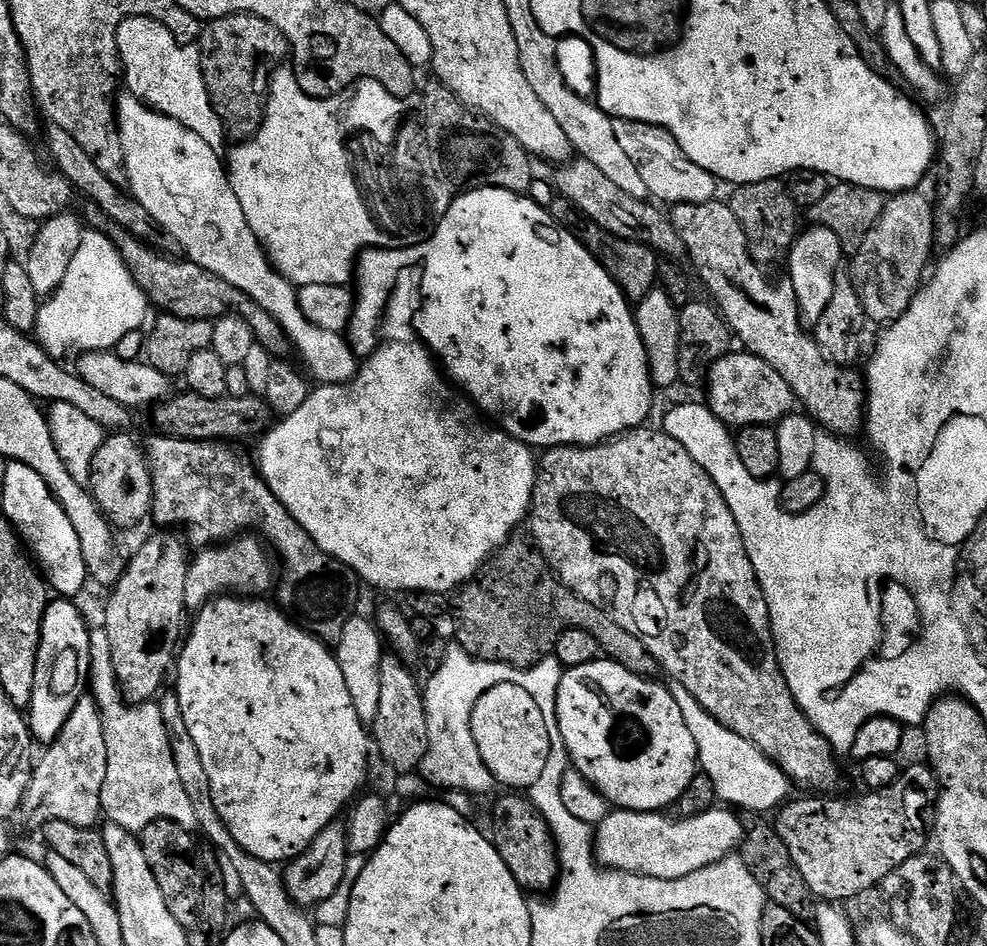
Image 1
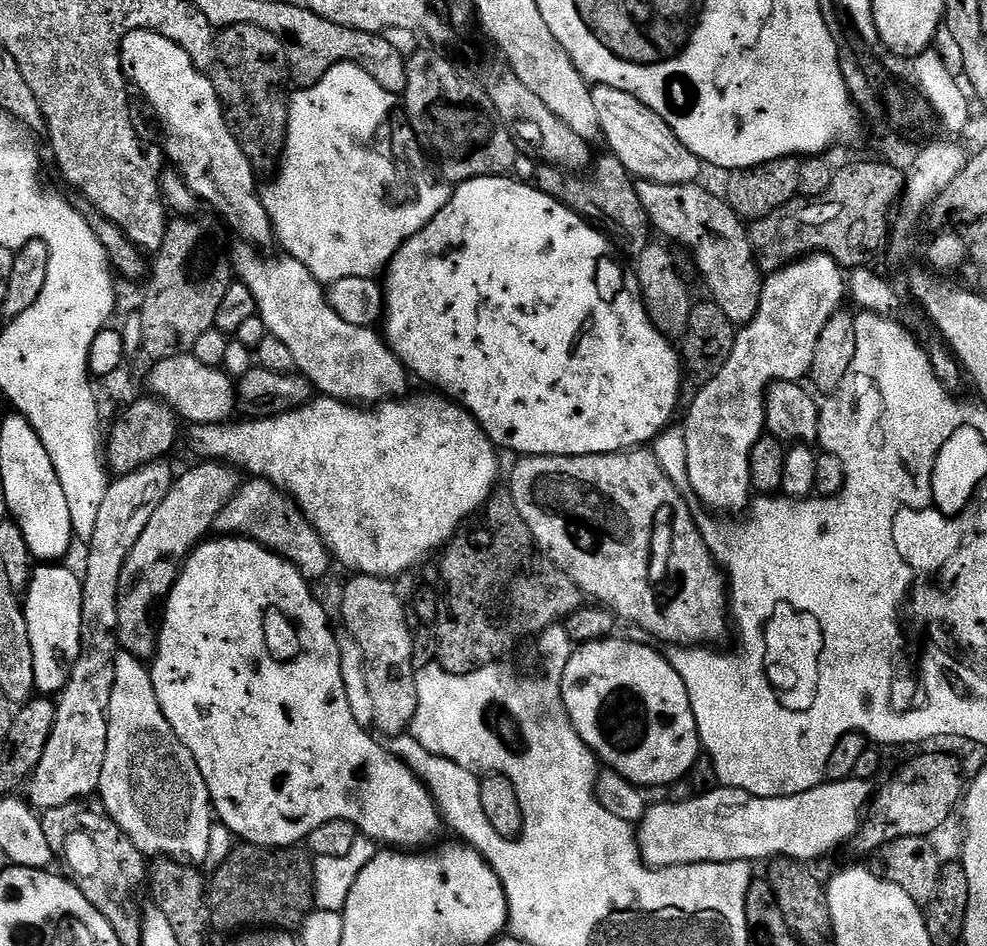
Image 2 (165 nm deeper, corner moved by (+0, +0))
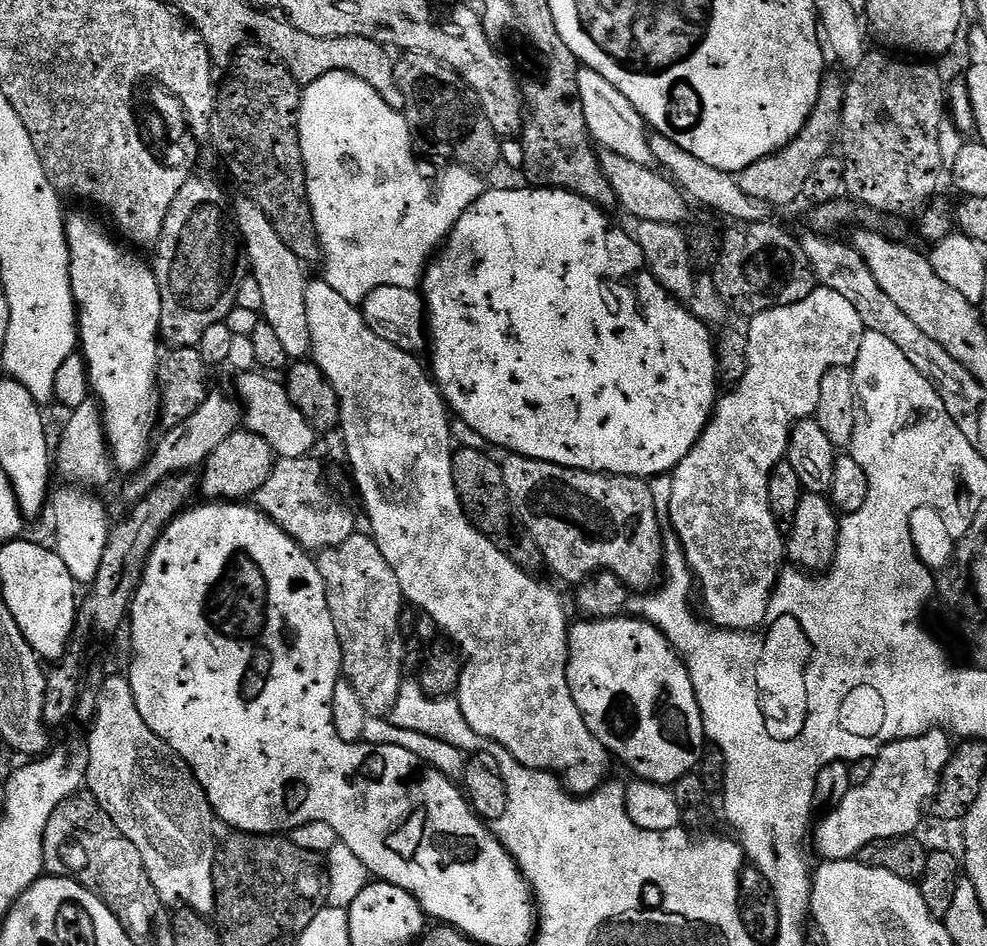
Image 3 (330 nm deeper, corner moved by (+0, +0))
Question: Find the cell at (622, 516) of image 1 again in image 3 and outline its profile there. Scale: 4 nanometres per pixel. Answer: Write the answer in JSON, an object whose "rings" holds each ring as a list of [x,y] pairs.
{"rings":[[[515,454],[507,457],[508,461],[503,461],[504,481],[506,490],[510,494],[510,502],[514,506],[516,516],[524,529],[534,538],[536,545],[542,550],[545,565],[553,568],[569,586],[575,586],[588,576],[593,576],[596,572],[613,572],[629,590],[648,590],[661,579],[664,554],[662,550],[662,535],[660,529],[662,523],[654,508],[654,499],[651,494],[651,486],[647,479],[638,476],[609,476],[606,472],[581,472],[579,468],[563,468],[561,464],[547,464],[544,460],[535,460],[529,456],[518,456]]]}

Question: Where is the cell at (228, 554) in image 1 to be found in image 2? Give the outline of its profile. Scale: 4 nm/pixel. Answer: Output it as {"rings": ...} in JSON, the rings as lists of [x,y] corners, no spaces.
{"rings":[[[252,478],[249,481],[222,510],[216,520],[216,528],[221,533],[253,540],[255,544],[269,548],[277,556],[291,562],[309,582],[322,579],[327,574],[328,567],[333,567],[334,557],[315,526],[304,517],[295,500],[277,485],[262,478]]]}

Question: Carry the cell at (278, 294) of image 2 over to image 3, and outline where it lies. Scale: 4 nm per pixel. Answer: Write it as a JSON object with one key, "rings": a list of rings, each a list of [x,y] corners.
{"rings":[[[323,278],[309,279],[308,289],[306,290],[306,316],[310,322],[310,338],[312,339],[311,359],[320,367],[322,374],[334,386],[334,392],[338,394],[340,402],[340,427],[339,435],[344,435],[344,452],[348,455],[348,464],[352,467],[352,476],[356,479],[356,488],[360,491],[360,500],[364,503],[364,508],[368,511],[368,524],[370,535],[376,541],[378,550],[382,550],[382,558],[390,562],[390,570],[398,574],[398,586],[402,586],[404,599],[409,605],[412,604],[416,610],[430,614],[434,618],[437,629],[444,632],[460,647],[459,655],[463,657],[460,665],[460,681],[456,687],[454,698],[460,703],[462,714],[466,722],[470,722],[470,730],[474,730],[485,740],[502,746],[512,756],[513,761],[521,764],[524,768],[533,768],[539,772],[550,772],[559,778],[565,789],[574,796],[589,796],[595,792],[601,784],[605,783],[609,775],[608,763],[610,757],[608,751],[594,738],[594,734],[586,726],[574,698],[570,696],[570,686],[568,685],[568,634],[570,631],[570,619],[564,613],[564,604],[560,601],[560,596],[548,584],[543,584],[533,573],[519,568],[514,561],[506,558],[494,542],[490,542],[481,534],[474,525],[468,520],[468,515],[464,513],[462,502],[458,498],[458,490],[454,486],[454,474],[452,473],[452,453],[454,451],[454,441],[451,432],[450,409],[444,403],[444,395],[429,369],[419,364],[417,357],[406,350],[398,350],[398,346],[390,346],[370,326],[366,326],[366,318],[363,311],[357,305],[346,302],[334,286],[330,286]]]}

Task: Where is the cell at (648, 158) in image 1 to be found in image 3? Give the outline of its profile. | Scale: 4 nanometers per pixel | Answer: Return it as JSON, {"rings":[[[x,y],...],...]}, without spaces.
{"rings":[[[581,67],[576,81],[578,94],[582,98],[582,110],[586,118],[588,134],[593,141],[605,152],[622,154],[622,158],[630,158],[630,162],[638,162],[645,166],[651,165],[653,158],[650,129],[645,124],[640,111],[628,101],[626,94],[610,86],[610,82],[602,78],[602,74],[586,67]]]}

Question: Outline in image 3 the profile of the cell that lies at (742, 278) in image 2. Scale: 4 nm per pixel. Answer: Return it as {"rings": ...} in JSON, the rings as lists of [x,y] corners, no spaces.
{"rings":[[[601,151],[599,158],[602,174],[606,174],[606,182],[614,186],[617,205],[621,209],[624,207],[633,216],[633,221],[666,222],[680,226],[689,219],[687,218],[689,201],[684,192],[677,187],[676,181],[663,171],[638,162],[630,162],[630,158],[622,158],[622,154],[613,152]]]}

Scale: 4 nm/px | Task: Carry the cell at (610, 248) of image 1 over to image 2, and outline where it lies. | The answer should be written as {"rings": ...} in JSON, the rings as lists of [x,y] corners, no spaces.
{"rings":[[[604,154],[596,164],[596,173],[593,174],[592,180],[574,178],[573,173],[551,166],[540,166],[537,169],[535,187],[559,204],[565,204],[579,216],[598,222],[599,227],[611,237],[619,251],[621,248],[622,251],[629,252],[632,258],[638,258],[648,249],[649,244],[653,243],[654,229],[638,198],[636,184],[633,177],[629,176],[626,166],[622,166],[616,156]]]}

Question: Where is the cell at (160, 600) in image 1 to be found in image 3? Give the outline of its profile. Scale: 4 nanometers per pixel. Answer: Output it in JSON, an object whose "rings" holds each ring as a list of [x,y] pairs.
{"rings":[[[247,430],[230,434],[230,438],[225,438],[202,465],[200,492],[203,499],[208,502],[244,502],[255,497],[256,492],[262,490],[266,478],[270,478],[277,459],[266,438],[258,438],[258,434]]]}

